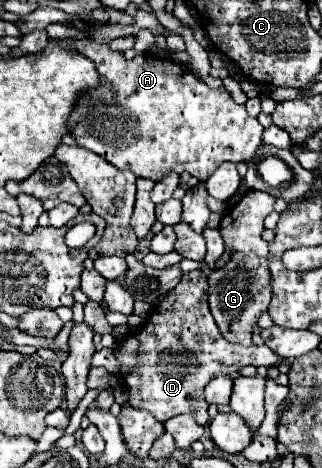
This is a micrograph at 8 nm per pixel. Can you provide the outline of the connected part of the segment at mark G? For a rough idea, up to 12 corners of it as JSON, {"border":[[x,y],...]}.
{"border":[[249,190],[219,230],[231,262],[209,274],[229,342],[251,344],[271,304],[261,232],[275,198]]}

